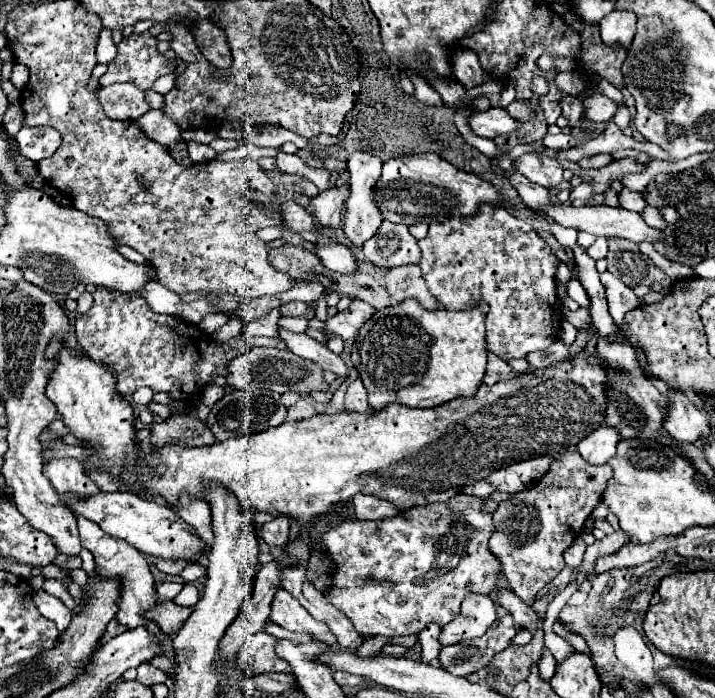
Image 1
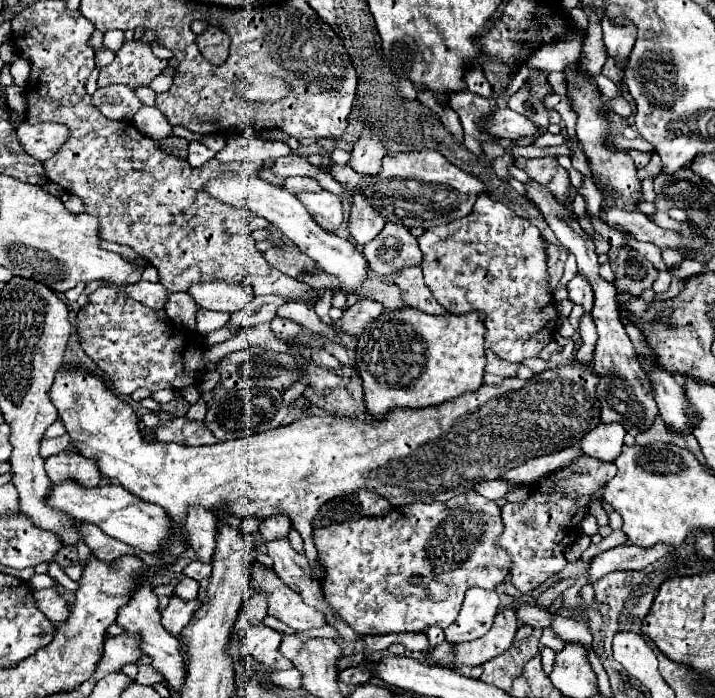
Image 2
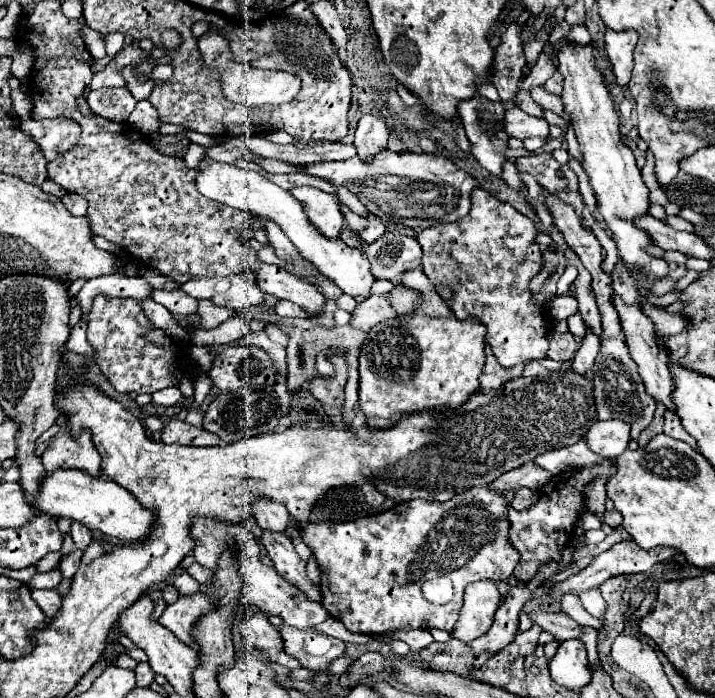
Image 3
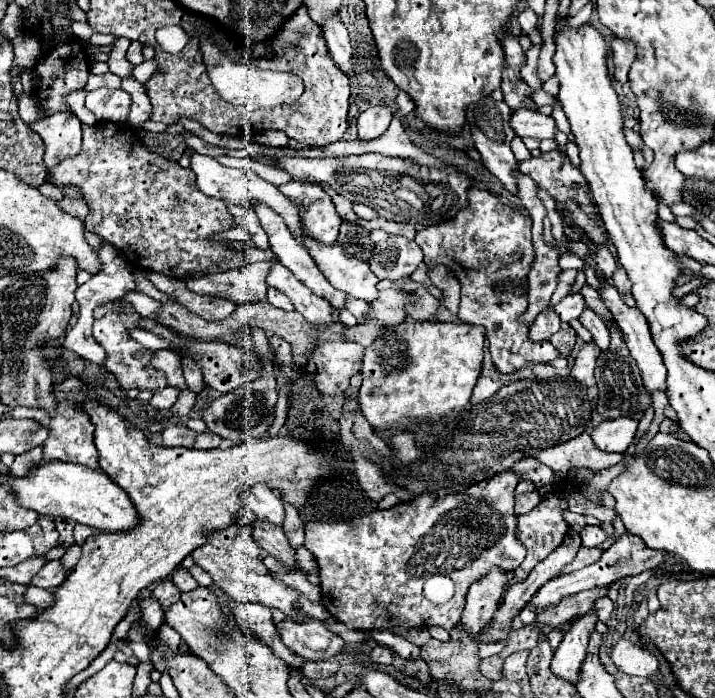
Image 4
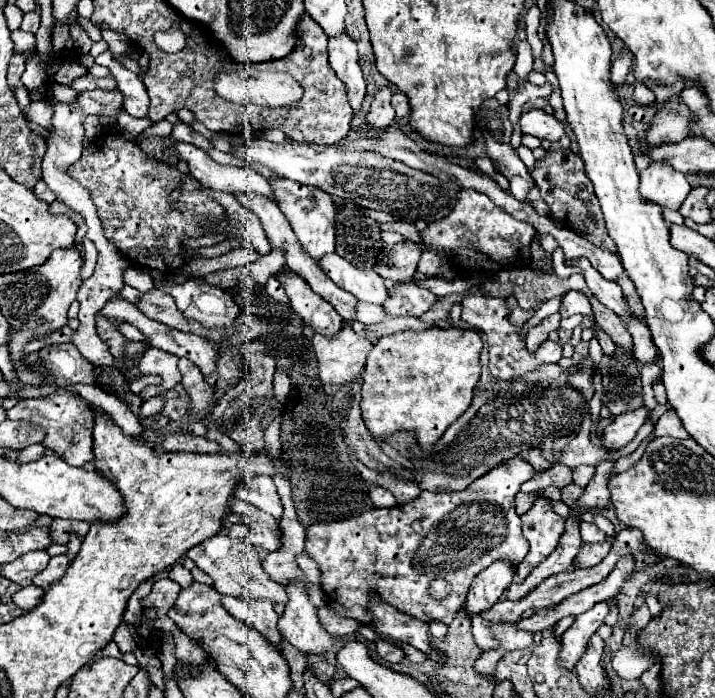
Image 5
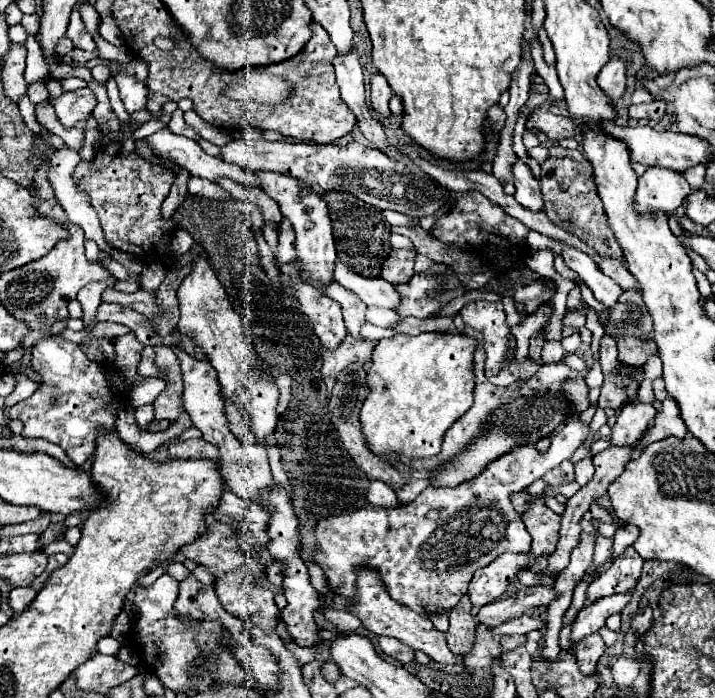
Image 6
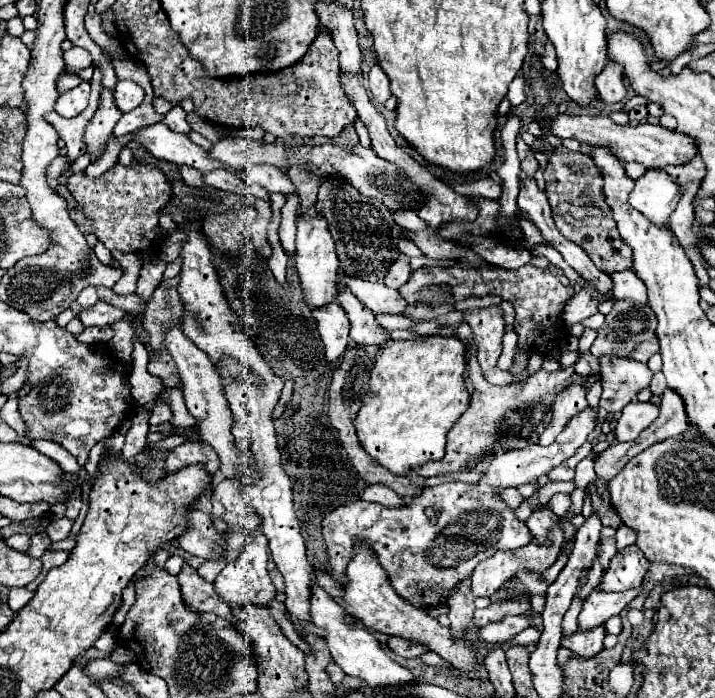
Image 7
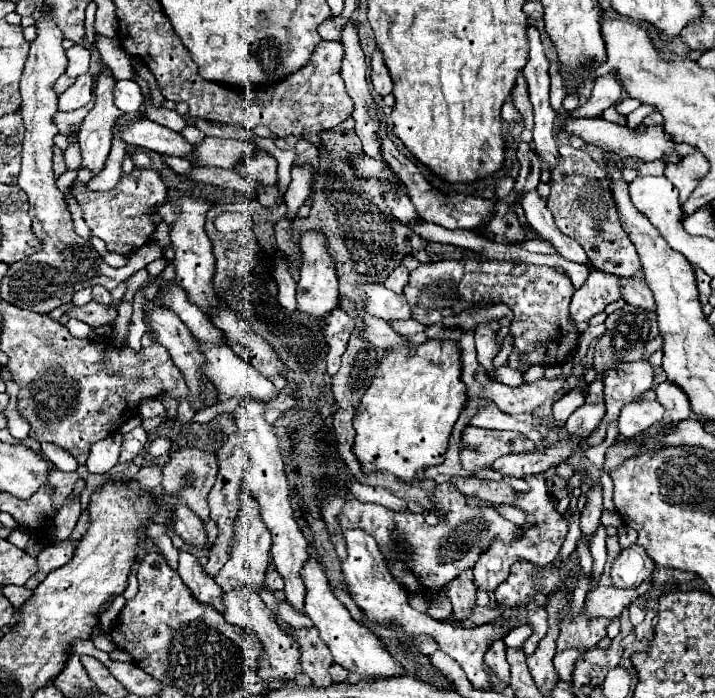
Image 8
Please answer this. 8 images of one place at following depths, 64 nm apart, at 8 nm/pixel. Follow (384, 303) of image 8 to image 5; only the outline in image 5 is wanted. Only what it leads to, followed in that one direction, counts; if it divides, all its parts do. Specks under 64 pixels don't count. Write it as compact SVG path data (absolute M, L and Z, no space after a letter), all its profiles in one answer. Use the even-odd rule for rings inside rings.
M338 254L324 256L320 260L320 268L332 282L336 282L342 290L354 294L362 302L384 304L384 300L388 300L388 288L384 286L384 278L378 276L374 270L358 270Z

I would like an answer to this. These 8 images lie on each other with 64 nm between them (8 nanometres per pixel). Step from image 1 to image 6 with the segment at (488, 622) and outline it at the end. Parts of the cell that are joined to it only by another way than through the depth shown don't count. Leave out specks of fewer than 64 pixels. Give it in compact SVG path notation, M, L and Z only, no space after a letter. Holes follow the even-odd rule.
M530 552L524 554L500 554L496 560L492 560L488 566L478 568L474 572L474 580L470 582L470 600L474 606L484 606L494 602L498 596L504 594L508 584L516 578L516 572L522 568L530 568L534 572L540 572L544 564L548 562L548 556L538 556L532 560Z

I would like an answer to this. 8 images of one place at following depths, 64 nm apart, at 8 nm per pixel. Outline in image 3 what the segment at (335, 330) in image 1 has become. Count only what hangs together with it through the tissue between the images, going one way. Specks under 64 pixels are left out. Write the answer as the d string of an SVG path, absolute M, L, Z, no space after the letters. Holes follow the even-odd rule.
M372 294L368 296L354 312L352 312L352 326L370 330L376 324L394 318L398 312L392 308L388 294Z

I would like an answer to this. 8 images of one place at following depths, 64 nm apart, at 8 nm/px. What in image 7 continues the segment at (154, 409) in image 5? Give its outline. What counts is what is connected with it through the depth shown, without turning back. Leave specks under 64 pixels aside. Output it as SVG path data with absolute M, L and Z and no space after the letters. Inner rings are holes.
M140 408L134 418L132 418L132 428L128 430L126 434L126 442L121 452L121 457L134 463L136 456L144 450L146 446L146 434L148 434L148 418L150 418L150 412Z

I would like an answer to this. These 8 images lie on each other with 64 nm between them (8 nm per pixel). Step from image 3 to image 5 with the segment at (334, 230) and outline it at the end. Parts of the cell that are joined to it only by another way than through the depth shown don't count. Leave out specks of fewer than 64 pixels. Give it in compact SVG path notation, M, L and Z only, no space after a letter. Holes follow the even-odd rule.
M270 178L272 192L276 196L276 204L282 214L288 218L296 238L304 252L308 252L316 262L334 252L334 224L336 224L336 206L330 194L320 188L308 188L304 184L296 184L296 180L288 178Z

